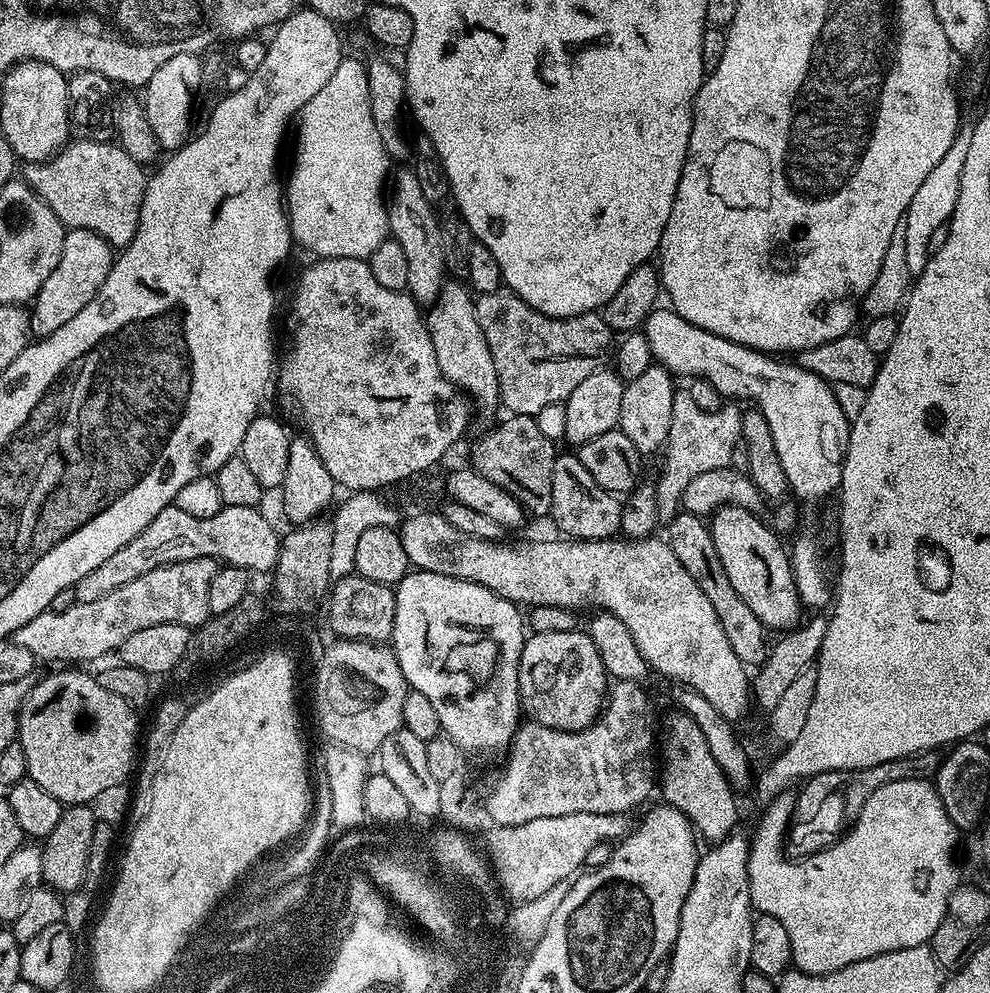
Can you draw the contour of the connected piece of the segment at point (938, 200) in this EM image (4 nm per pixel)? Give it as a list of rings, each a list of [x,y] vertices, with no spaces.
[[[971,131],[957,132],[950,150],[946,152],[942,161],[930,170],[929,177],[918,186],[917,193],[910,200],[910,206],[905,212],[906,218],[906,261],[911,277],[917,277],[925,269],[928,257],[931,255],[930,242],[932,234],[951,219],[954,206],[957,205],[960,193],[962,169],[966,164],[967,151],[970,148]]]

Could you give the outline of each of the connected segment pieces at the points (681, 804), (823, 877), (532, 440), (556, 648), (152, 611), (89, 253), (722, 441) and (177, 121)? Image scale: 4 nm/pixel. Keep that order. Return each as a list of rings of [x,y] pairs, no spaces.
[[[677,712],[678,714],[672,715],[667,724],[666,724],[666,730],[662,732],[662,741],[660,744],[660,758],[661,758],[661,764],[660,764],[660,773],[658,776],[658,786],[662,788],[662,796],[661,799],[665,802],[671,805],[672,808],[678,809],[679,812],[687,814],[689,820],[692,822],[693,827],[695,828],[695,831],[704,839],[704,837],[708,840],[707,843],[710,844],[717,844],[721,841],[725,840],[728,836],[730,836],[737,828],[736,822],[738,820],[738,806],[736,804],[736,800],[734,798],[735,791],[732,787],[732,785],[729,783],[728,779],[725,776],[725,772],[722,770],[720,766],[716,763],[714,756],[710,752],[710,746],[706,743],[706,736],[703,734],[702,730],[700,730],[700,727],[698,727],[698,724],[694,722],[691,715],[685,712]]]
[[[924,778],[886,782],[882,786],[878,786],[878,790],[874,790],[874,794],[870,794],[870,798],[866,798],[866,806],[862,806],[862,810],[856,815],[856,819],[851,821],[850,827],[836,843],[829,844],[828,847],[820,852],[812,853],[811,856],[787,860],[784,857],[784,848],[786,852],[786,837],[797,802],[797,797],[792,795],[791,791],[781,792],[780,795],[775,796],[770,801],[765,807],[768,809],[765,810],[764,817],[756,824],[756,833],[751,833],[748,846],[748,885],[750,886],[753,909],[765,916],[776,916],[778,922],[782,922],[782,926],[786,926],[786,934],[790,934],[792,964],[799,971],[808,972],[812,976],[825,976],[831,972],[842,970],[854,962],[874,958],[878,954],[886,954],[894,950],[906,950],[907,948],[925,947],[931,941],[935,931],[938,930],[938,926],[947,912],[951,895],[954,894],[957,885],[962,880],[960,868],[956,865],[956,835],[958,835],[958,829],[955,822],[950,818],[950,814],[946,814],[946,806],[942,806],[942,798],[936,793],[935,787]]]
[[[509,415],[508,420],[501,422],[497,428],[492,428],[472,448],[471,467],[481,472],[494,486],[502,486],[524,507],[525,513],[547,517],[552,510],[550,494],[552,493],[552,479],[554,478],[554,462],[558,455],[557,445],[539,430],[538,422],[534,416]]]
[[[587,631],[532,634],[525,639],[518,666],[520,706],[533,721],[567,732],[590,726],[608,698],[610,677]]]
[[[190,558],[186,562],[174,562],[158,566],[110,594],[102,594],[95,602],[74,604],[68,610],[51,610],[30,618],[26,626],[16,632],[14,643],[26,646],[37,661],[44,660],[96,660],[107,652],[115,653],[138,630],[146,626],[181,624],[190,630],[199,629],[210,617],[206,594],[214,578],[217,561],[210,558]]]
[[[73,228],[65,231],[62,242],[62,256],[58,266],[54,266],[54,274],[42,282],[36,299],[30,304],[30,332],[33,337],[43,338],[54,334],[54,330],[62,330],[94,294],[106,282],[106,274],[110,274],[114,249],[104,239],[90,230]]]
[[[678,390],[674,394],[674,414],[670,418],[668,443],[663,449],[664,465],[660,468],[660,477],[654,483],[656,510],[661,517],[676,515],[684,499],[686,486],[706,470],[729,467],[734,446],[741,443],[741,409],[721,406],[716,412],[700,410],[694,398],[687,390]]]
[[[178,54],[178,58],[162,62],[162,66],[154,70],[154,78],[150,78],[150,82],[142,89],[144,113],[150,122],[150,130],[154,130],[154,138],[158,138],[161,149],[182,148],[189,139],[188,127],[192,124],[192,103],[196,100],[196,91],[199,90],[200,79],[204,76],[200,59],[201,57],[196,54]]]

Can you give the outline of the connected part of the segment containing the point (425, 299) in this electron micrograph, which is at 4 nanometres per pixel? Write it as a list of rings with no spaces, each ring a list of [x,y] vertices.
[[[411,167],[401,168],[404,169],[397,176],[395,173],[391,177],[390,191],[386,196],[388,231],[391,239],[396,240],[398,246],[402,246],[406,257],[408,295],[421,306],[431,306],[438,298],[446,278],[440,218],[437,209],[426,198],[426,194],[422,194],[422,186],[418,186],[418,178],[412,173]]]

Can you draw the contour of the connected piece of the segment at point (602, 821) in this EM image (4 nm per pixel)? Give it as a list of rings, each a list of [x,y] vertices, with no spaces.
[[[566,814],[534,818],[521,824],[492,826],[488,832],[486,856],[509,901],[539,900],[546,890],[559,889],[560,883],[563,885],[569,878],[575,877],[585,867],[590,850],[605,842],[619,841],[630,828],[624,820],[627,819],[620,814]]]

